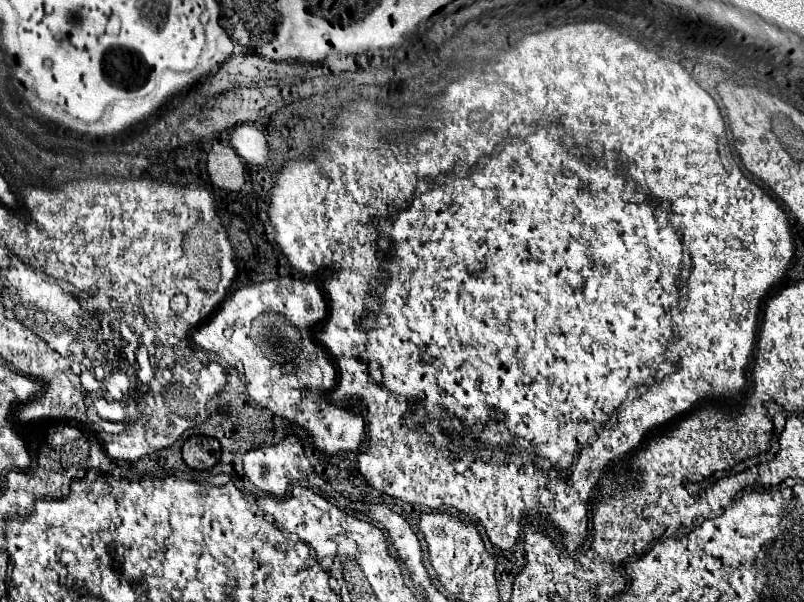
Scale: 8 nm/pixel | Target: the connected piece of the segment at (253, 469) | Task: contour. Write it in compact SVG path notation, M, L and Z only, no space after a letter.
M287 435L277 445L255 447L255 449L247 451L243 457L243 465L245 465L245 475L249 477L249 481L257 489L271 493L275 497L285 497L285 491L289 489L289 485L307 485L307 479L313 473L311 463L305 457L305 449L301 445L299 437L295 437L295 435Z

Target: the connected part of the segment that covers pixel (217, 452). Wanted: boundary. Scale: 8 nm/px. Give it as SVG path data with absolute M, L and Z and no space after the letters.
M193 435L183 443L183 461L193 469L211 469L221 457L221 445L213 437Z

